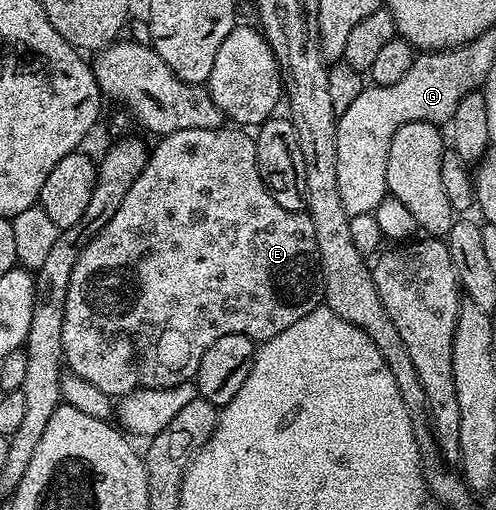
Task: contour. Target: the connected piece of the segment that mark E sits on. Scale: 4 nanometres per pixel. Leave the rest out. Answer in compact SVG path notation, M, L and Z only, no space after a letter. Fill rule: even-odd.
M186 128L186 132L163 135L157 141L160 143L151 147L147 164L142 168L138 180L130 184L130 192L126 192L122 204L118 204L118 212L110 216L108 223L76 257L74 270L70 272L70 286L66 288L62 348L67 369L82 376L82 380L90 380L94 388L113 396L123 396L132 394L135 390L166 388L192 382L206 348L210 348L210 344L214 344L218 336L241 334L259 344L278 336L278 332L286 332L290 324L302 320L302 316L321 305L324 277L318 256L318 240L314 240L314 224L310 216L306 212L282 208L282 204L274 201L274 196L270 196L270 192L262 184L262 176L258 172L255 137L243 129L232 129L236 130Z

